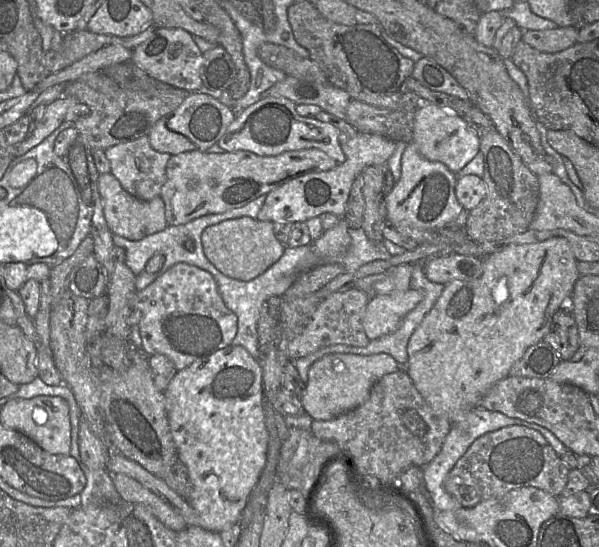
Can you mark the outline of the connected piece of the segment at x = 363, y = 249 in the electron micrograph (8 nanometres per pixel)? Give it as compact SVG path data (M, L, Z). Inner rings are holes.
M348 228L351 244L346 254L337 258L336 263L340 264L345 272L354 273L362 265L375 261L387 260L392 257L385 248L383 241L380 243L370 240L362 228Z

